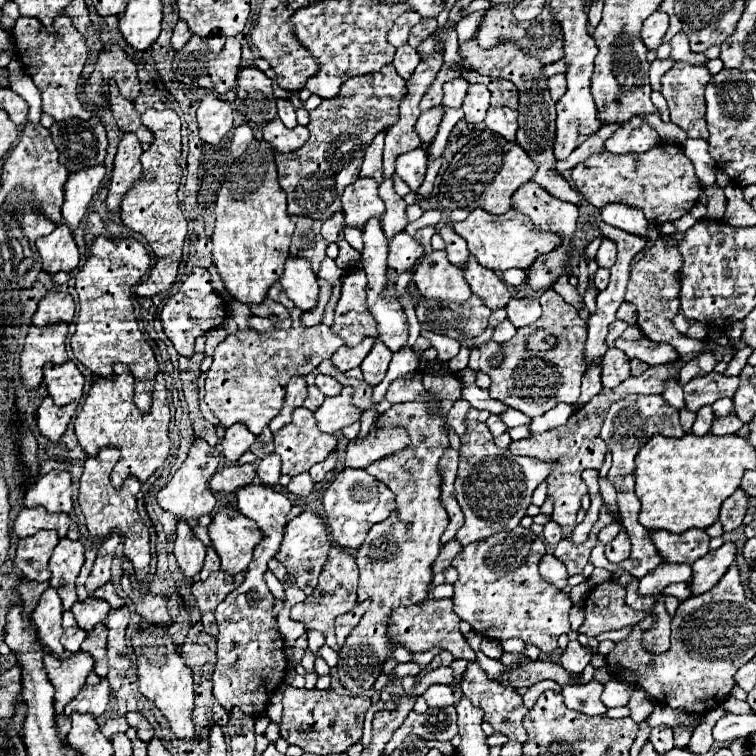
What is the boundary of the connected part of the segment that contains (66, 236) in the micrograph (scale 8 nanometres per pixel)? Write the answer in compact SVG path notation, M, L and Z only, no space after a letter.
M60 224L52 234L36 240L36 248L42 256L42 264L48 274L56 274L60 270L72 272L78 266L80 252L66 224Z

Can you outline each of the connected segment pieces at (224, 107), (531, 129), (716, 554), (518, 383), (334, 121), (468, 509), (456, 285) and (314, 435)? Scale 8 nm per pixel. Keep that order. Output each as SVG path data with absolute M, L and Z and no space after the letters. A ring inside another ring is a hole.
M206 94L200 100L196 118L200 138L208 144L218 144L234 126L234 110L226 100L216 98L214 94Z
M472 36L468 42L458 46L458 54L468 62L468 66L472 70L476 70L482 76L502 76L508 78L518 94L520 94L520 118L518 118L518 134L516 134L516 142L526 150L526 154L536 162L538 172L534 176L534 180L552 192L552 196L568 200L576 206L580 206L580 194L576 190L570 188L570 184L554 170L554 154L552 154L552 146L554 146L554 132L556 132L556 102L552 100L550 92L548 92L548 78L542 74L544 62L536 56L530 56L526 52L520 50L518 44L514 42L500 42L488 50L484 50L478 42L476 36Z
M724 544L722 548L710 550L706 556L696 560L692 564L692 580L690 580L692 596L708 592L726 574L734 558L736 558L736 546Z
M552 288L540 296L540 304L542 304L544 312L536 324L520 328L516 332L516 336L506 344L498 344L498 342L490 340L480 346L480 372L488 374L492 380L492 386L488 390L490 396L532 418L542 416L544 412L548 412L550 408L554 408L560 402L576 404L576 400L580 396L580 380L586 372L584 340L586 340L588 332L586 332L584 322L578 318L578 310L574 306L566 304L562 300L562 296L558 296ZM538 328L544 328L546 332L558 336L560 342L556 344L554 350L532 352L524 346L526 336L536 332ZM498 352L504 352L504 362L500 368L492 368L488 364L488 358Z
M384 64L378 72L354 76L346 80L340 88L340 94L330 100L322 100L322 104L310 112L310 138L308 142L298 148L296 152L288 154L276 154L276 166L280 176L280 186L288 194L288 214L298 216L312 216L316 220L328 220L332 214L342 212L342 192L346 186L354 184L360 172L360 164L364 160L366 148L372 144L374 136L398 120L398 106L400 100L406 96L406 80L396 74L396 68L392 64Z
M468 420L466 434L462 436L460 466L456 476L456 500L466 516L464 526L456 534L460 544L466 546L492 536L492 532L516 528L532 504L532 492L548 478L550 470L552 464L526 456L512 456L510 450L498 448L486 424Z
M444 250L426 254L420 264L416 264L412 280L426 298L464 302L472 296L464 272L448 262Z
M296 408L296 412L292 414L292 422L274 434L274 446L276 446L276 454L282 458L282 474L298 476L302 472L308 472L314 464L326 460L338 448L338 440L336 436L324 434L318 428L316 418L310 410Z

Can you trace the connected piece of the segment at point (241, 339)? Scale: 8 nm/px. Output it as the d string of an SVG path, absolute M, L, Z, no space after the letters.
M318 324L312 328L300 326L300 328L288 328L288 330L268 330L268 332L256 332L252 328L238 330L236 334L230 334L214 352L212 368L206 374L206 404L214 412L214 416L220 420L224 428L244 422L248 430L252 430L256 436L268 426L268 422L280 412L286 396L286 384L294 376L306 376L312 370L320 366L322 360L328 360L344 340L332 332L326 324Z

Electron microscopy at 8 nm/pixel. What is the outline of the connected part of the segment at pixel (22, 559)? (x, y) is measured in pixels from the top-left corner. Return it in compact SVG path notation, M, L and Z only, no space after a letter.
M44 530L44 532L36 532L34 536L22 538L18 542L14 564L22 570L22 574L28 580L48 582L50 580L48 560L52 556L58 540L60 538L58 538L56 530Z

